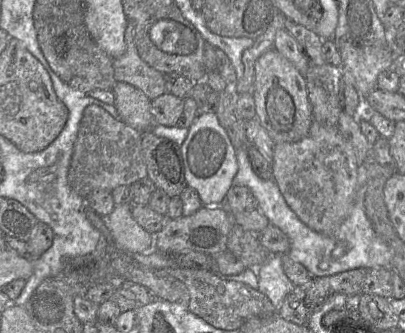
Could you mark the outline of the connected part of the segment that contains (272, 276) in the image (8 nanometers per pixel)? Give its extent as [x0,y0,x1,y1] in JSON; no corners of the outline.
[256,254,296,311]

